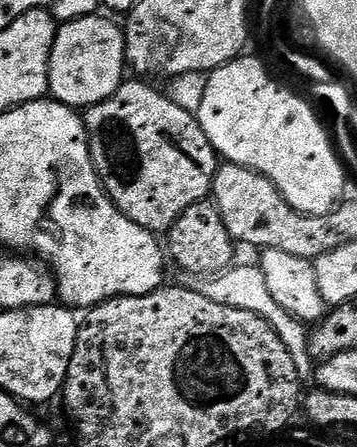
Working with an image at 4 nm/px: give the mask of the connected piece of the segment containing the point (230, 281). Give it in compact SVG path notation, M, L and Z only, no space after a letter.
M234 263L227 269L212 275L189 275L184 278L184 288L195 291L199 295L207 295L207 299L212 299L215 303L223 303L223 307L235 307L243 311L251 311L255 315L262 317L269 326L283 339L283 347L291 351L291 359L295 359L295 371L299 371L302 382L309 383L315 377L315 359L309 353L309 333L306 322L297 321L279 303L275 303L271 296L271 290L267 288L267 282L263 280L263 271L256 264L240 265Z

